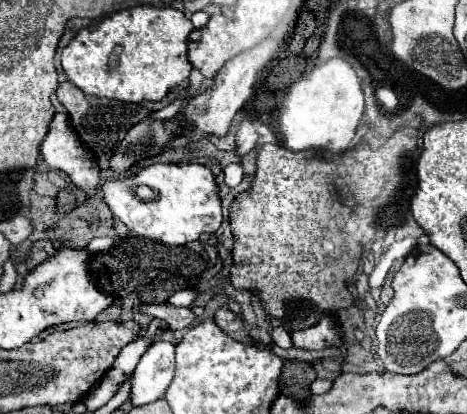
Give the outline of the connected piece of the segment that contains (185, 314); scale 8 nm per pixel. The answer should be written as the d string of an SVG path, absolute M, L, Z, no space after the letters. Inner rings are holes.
M140 303L140 311L150 315L150 317L164 319L168 323L170 331L186 329L196 319L192 309L188 309L188 307L174 307L170 303Z

